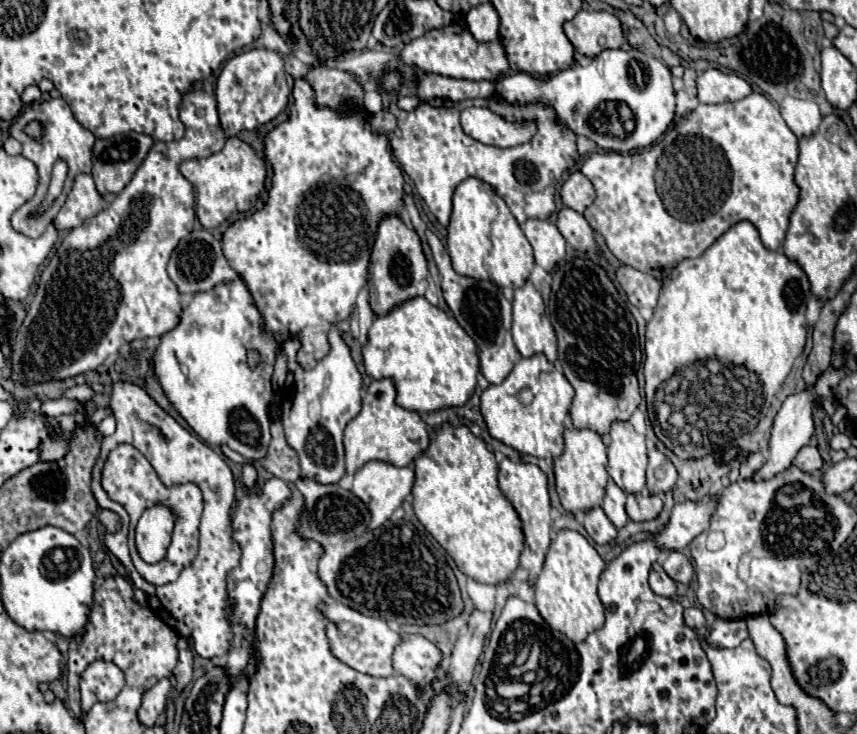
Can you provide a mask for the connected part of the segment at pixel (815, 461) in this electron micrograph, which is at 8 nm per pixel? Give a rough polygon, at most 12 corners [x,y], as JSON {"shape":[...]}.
{"shape":[[802,447],[794,465],[806,473],[820,471],[824,459],[816,447]]}

